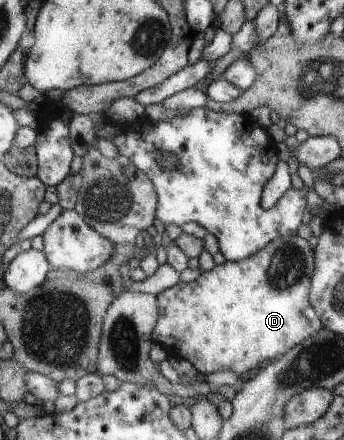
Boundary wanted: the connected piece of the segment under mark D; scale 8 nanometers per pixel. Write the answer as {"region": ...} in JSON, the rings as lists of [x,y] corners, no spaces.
{"region":[[[291,235],[280,239],[275,239],[274,242],[268,243],[258,253],[251,255],[246,259],[231,262],[226,260],[223,264],[215,265],[210,271],[202,272],[201,275],[194,281],[185,283],[180,280],[176,285],[165,289],[158,294],[159,299],[159,319],[155,323],[154,337],[156,343],[163,346],[168,353],[179,356],[182,359],[190,361],[196,368],[198,373],[202,375],[210,375],[217,371],[232,371],[240,377],[246,369],[254,369],[256,365],[260,365],[262,361],[270,361],[272,357],[280,357],[286,351],[290,351],[292,347],[302,343],[304,339],[311,338],[322,329],[323,322],[320,319],[319,312],[311,304],[311,278],[315,273],[315,249],[307,239],[299,236]]]}

